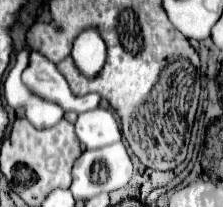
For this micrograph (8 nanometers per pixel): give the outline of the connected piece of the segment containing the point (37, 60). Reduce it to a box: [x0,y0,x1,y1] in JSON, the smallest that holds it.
[23,50,97,114]

